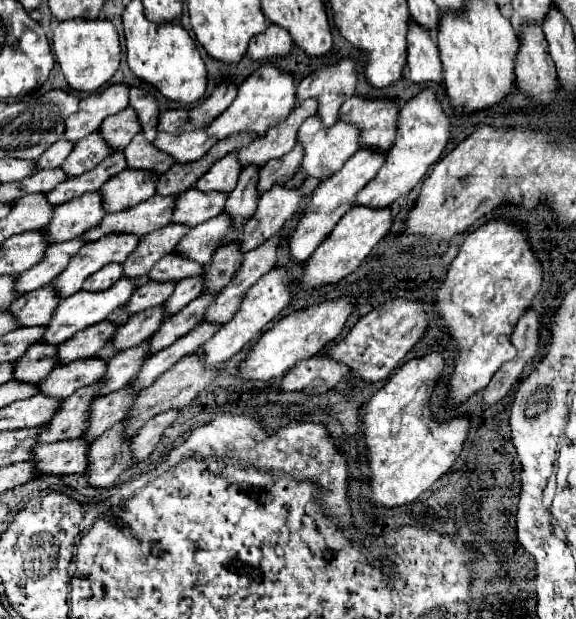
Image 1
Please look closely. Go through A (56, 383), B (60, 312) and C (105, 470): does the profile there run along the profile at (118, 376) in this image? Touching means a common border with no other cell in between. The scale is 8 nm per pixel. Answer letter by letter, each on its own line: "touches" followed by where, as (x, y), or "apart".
A: touches (104, 371)
B: apart
C: apart

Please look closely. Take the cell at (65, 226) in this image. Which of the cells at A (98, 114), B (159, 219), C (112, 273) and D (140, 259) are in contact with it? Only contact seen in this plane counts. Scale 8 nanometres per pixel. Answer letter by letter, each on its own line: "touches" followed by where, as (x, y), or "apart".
A: apart
B: touches (93, 225)
C: apart
D: apart

